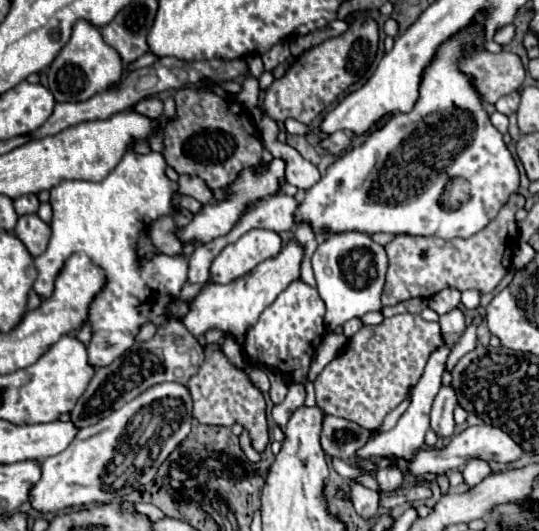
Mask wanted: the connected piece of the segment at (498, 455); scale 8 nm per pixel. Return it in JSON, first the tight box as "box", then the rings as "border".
{"box":[388,425,522,477],"border":[[[478,425],[478,427],[468,427],[464,429],[460,435],[456,435],[446,447],[442,449],[418,449],[412,459],[404,459],[398,455],[388,455],[390,465],[398,467],[404,475],[414,475],[414,477],[422,477],[426,473],[438,475],[438,473],[446,473],[452,469],[458,469],[462,465],[466,465],[466,461],[478,457],[484,461],[500,461],[500,463],[512,463],[522,455],[522,449],[518,445],[514,445],[514,441],[510,437],[506,437],[504,431],[500,431],[498,427],[492,425]]]}

